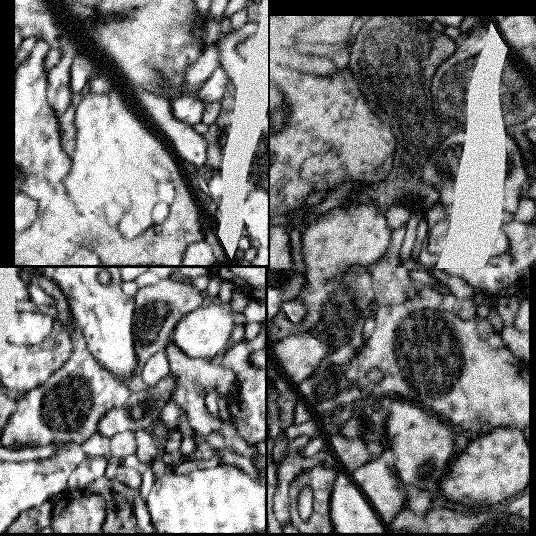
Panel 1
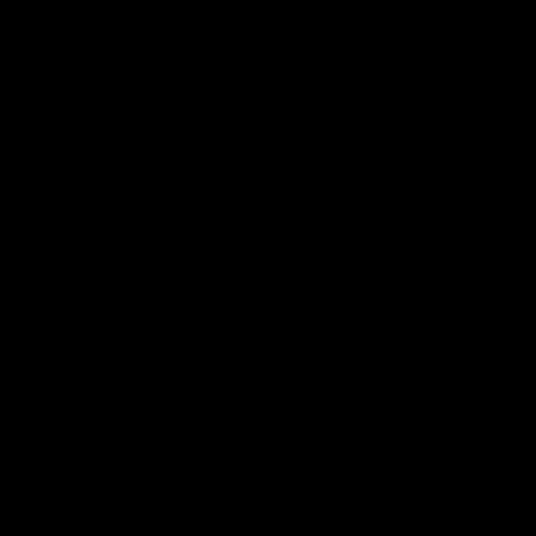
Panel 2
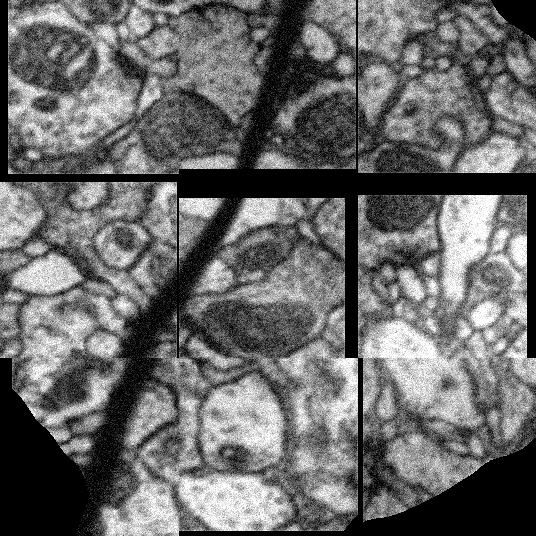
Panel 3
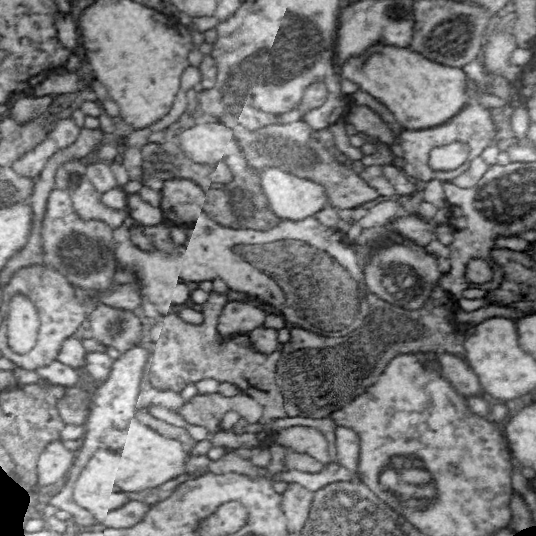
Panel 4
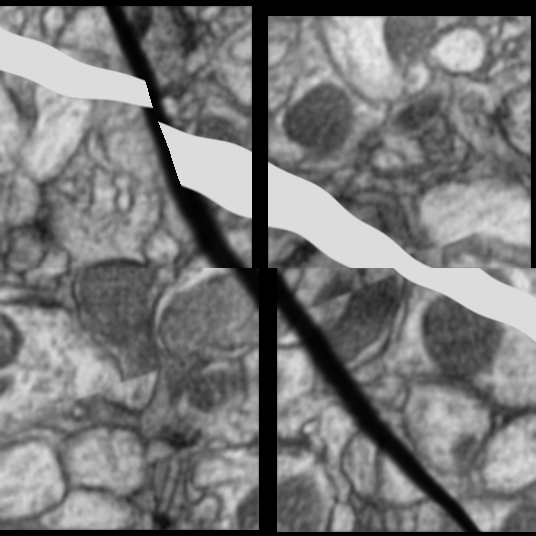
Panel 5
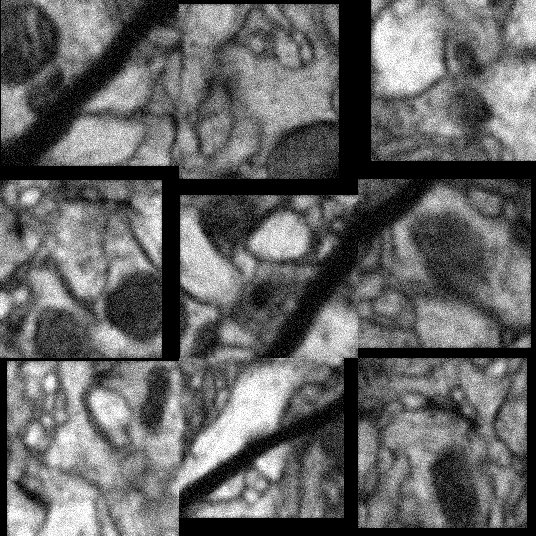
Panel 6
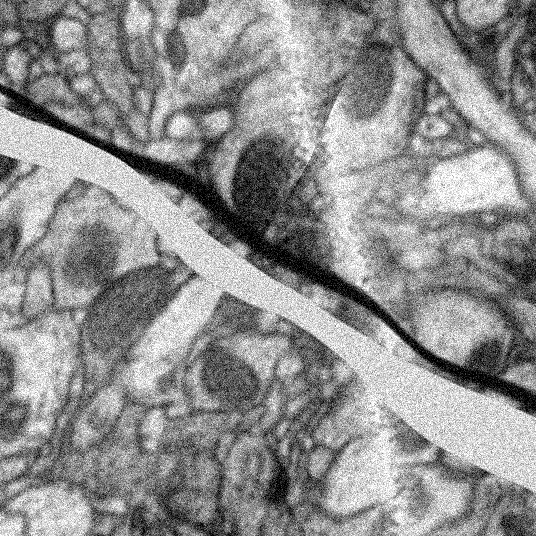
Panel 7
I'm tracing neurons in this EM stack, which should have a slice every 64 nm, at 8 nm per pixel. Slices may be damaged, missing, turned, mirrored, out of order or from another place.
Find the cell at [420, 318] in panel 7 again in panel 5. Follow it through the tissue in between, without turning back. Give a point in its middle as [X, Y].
[449, 425]

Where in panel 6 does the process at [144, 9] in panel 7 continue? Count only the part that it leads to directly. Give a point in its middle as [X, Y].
[109, 409]

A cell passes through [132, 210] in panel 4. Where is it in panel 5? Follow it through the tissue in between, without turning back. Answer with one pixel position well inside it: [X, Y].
[367, 178]

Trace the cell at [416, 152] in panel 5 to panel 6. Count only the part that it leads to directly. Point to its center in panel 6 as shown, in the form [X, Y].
[232, 332]

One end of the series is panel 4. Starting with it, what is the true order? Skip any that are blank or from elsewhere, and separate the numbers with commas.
4, 1, 5, 6, 3, 7

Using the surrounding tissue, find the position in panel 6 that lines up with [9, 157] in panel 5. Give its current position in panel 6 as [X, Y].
[186, 14]

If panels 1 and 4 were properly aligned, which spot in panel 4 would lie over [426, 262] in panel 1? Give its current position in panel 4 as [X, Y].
[504, 277]

